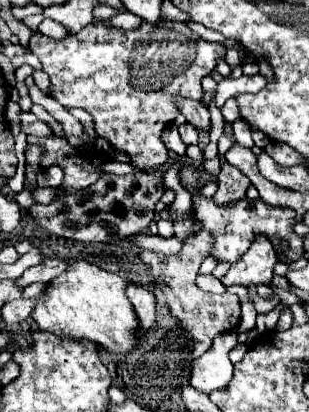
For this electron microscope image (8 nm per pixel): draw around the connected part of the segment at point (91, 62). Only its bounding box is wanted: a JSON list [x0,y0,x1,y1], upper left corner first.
[29,23,223,169]

